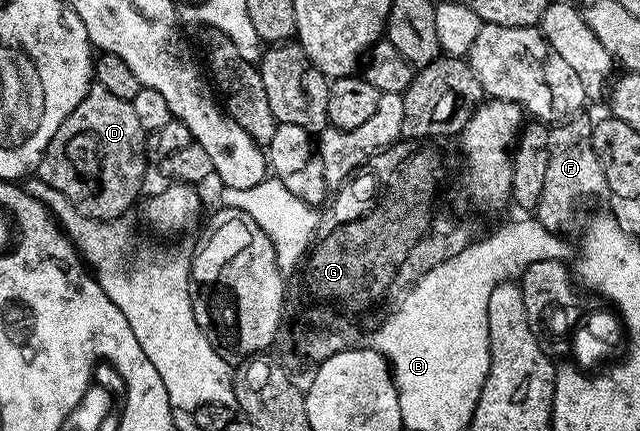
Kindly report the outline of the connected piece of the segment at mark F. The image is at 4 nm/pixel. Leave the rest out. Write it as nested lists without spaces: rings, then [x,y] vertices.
[[[575,116],[561,124],[549,127],[548,169],[544,175],[544,189],[540,191],[540,204],[536,217],[544,228],[555,232],[566,232],[578,218],[578,209],[589,198],[598,198],[607,193],[604,168],[600,168],[600,156],[592,148],[594,122]]]

